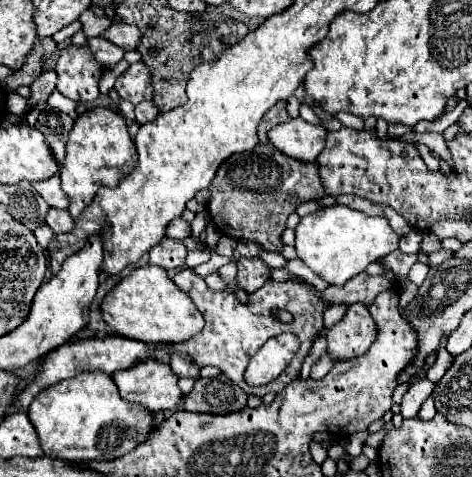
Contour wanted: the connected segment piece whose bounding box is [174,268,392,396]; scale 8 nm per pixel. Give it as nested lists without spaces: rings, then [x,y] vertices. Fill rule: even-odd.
[[[190,268],[178,270],[174,274],[174,282],[184,292],[188,292],[188,296],[192,298],[192,302],[198,306],[198,310],[204,314],[204,320],[206,320],[204,330],[200,334],[196,334],[194,338],[190,338],[188,342],[184,342],[182,346],[178,346],[178,348],[182,348],[190,356],[194,356],[198,366],[218,366],[222,370],[222,374],[226,374],[232,382],[236,382],[246,394],[258,394],[258,396],[264,396],[268,392],[278,394],[286,384],[290,384],[294,378],[298,378],[300,366],[302,366],[306,354],[310,352],[312,338],[322,328],[322,314],[328,306],[332,306],[332,304],[334,306],[354,304],[354,302],[362,302],[362,304],[370,306],[380,292],[392,288],[392,282],[388,278],[384,278],[384,276],[366,276],[366,274],[358,274],[358,276],[350,278],[344,286],[328,286],[324,292],[318,292],[310,284],[306,286],[306,284],[298,284],[298,282],[268,280],[260,290],[256,290],[254,294],[248,296],[248,304],[244,306],[230,292],[210,290],[206,286],[204,278],[196,276]],[[276,310],[288,310],[294,316],[294,322],[292,324],[282,324],[274,316]],[[282,332],[292,332],[300,340],[300,350],[294,356],[294,360],[290,362],[290,366],[276,380],[272,380],[270,384],[264,384],[264,386],[258,386],[258,388],[246,384],[244,370],[248,366],[248,360],[266,344],[268,338],[278,336]]]

